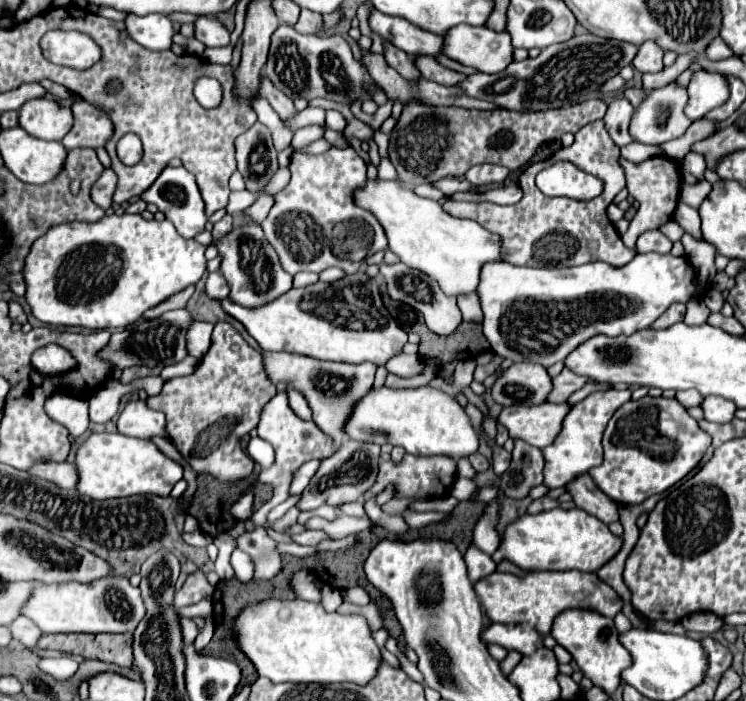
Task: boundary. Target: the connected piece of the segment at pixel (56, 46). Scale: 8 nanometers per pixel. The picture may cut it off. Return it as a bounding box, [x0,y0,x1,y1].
[40,31,100,69]

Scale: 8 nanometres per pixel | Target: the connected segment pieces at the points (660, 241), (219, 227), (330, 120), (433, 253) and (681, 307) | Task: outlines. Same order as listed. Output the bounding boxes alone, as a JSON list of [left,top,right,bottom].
[[636,231,672,253],[212,215,232,245],[326,111,348,131],[354,181,502,297],[652,303,686,329]]

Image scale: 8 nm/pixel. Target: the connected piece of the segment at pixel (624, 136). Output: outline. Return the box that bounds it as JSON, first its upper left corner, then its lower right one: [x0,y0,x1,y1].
[604,97,634,147]

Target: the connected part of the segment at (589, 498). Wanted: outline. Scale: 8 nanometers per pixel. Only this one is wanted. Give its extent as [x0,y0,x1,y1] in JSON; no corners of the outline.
[566,473,618,525]

